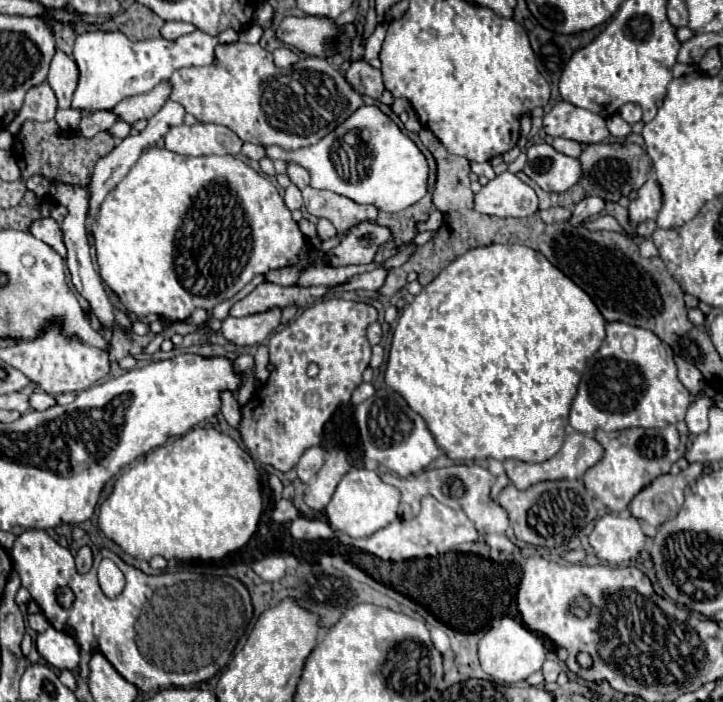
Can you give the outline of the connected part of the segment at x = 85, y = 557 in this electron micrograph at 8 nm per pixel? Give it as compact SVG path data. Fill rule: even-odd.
M89 546L79 548L79 552L77 552L77 556L75 556L75 562L77 562L77 570L79 570L81 574L85 574L85 572L91 568L91 564L93 564L91 548L89 548Z

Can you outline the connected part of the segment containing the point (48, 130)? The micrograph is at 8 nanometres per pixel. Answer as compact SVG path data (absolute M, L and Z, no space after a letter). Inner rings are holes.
M55 120L23 122L19 134L15 136L15 150L21 150L19 160L23 164L21 166L21 172L23 172L21 182L25 182L33 174L41 174L51 182L67 182L67 184L87 186L97 160L103 158L105 154L109 154L109 150L113 150L113 146L115 146L115 142L109 132L99 132L93 138L83 138L75 132L63 132Z

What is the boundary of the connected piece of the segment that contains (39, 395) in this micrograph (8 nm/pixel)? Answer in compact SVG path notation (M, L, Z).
M33 392L33 394L29 396L29 406L31 406L33 410L47 410L47 408L53 406L53 404L57 404L57 402L55 402L55 398L53 398L51 394L47 394L47 392Z

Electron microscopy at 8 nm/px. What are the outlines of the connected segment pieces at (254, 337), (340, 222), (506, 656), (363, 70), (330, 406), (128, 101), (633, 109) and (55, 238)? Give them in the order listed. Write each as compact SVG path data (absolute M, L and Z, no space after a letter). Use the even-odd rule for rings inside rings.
M265 310L261 314L249 314L243 318L225 318L223 336L237 346L263 344L271 330L281 324L281 310Z
M307 186L303 190L303 200L305 200L305 208L309 214L317 216L317 218L327 218L339 232L337 238L323 242L323 252L337 246L339 238L345 236L345 230L351 228L357 222L363 220L377 220L379 210L375 206L365 206L365 204L357 204L351 198L345 198L341 194L329 192L329 190L315 190L311 186Z
M509 616L503 618L494 618L493 622L489 622L491 627L485 632L485 636L479 640L479 660L481 660L481 668L495 680L501 684L517 684L523 682L529 674L541 670L543 662L545 662L545 646L543 642L531 632L527 630L523 624L515 622Z
M357 60L349 66L347 80L359 94L367 94L371 98L381 98L381 92L385 90L381 70L369 66L365 60Z
M343 298L319 300L313 306L305 308L299 318L295 318L283 330L275 332L269 338L269 362L273 364L273 370L269 372L269 378L253 392L253 398L245 406L241 406L241 422L237 428L245 448L253 458L281 472L289 472L307 448L321 442L325 422L331 418L339 404L351 400L353 390L363 382L361 374L369 366L371 358L371 344L367 342L365 330L375 320L377 310L371 304ZM311 362L319 366L319 374L315 378L307 376L307 366Z
M159 82L151 92L133 96L133 98L123 98L111 112L115 112L117 120L123 120L127 124L135 124L137 120L145 118L149 120L161 106L169 100L169 82Z
M625 104L625 106L621 106L621 110L617 112L625 122L629 122L629 124L635 124L635 122L639 122L641 120L641 108L637 106L637 104Z
M41 218L41 220L35 220L33 226L29 228L29 232L31 232L35 238L43 240L45 244L49 244L49 246L65 260L67 250L65 250L63 234L61 234L61 230L59 230L59 224L57 224L53 218Z

